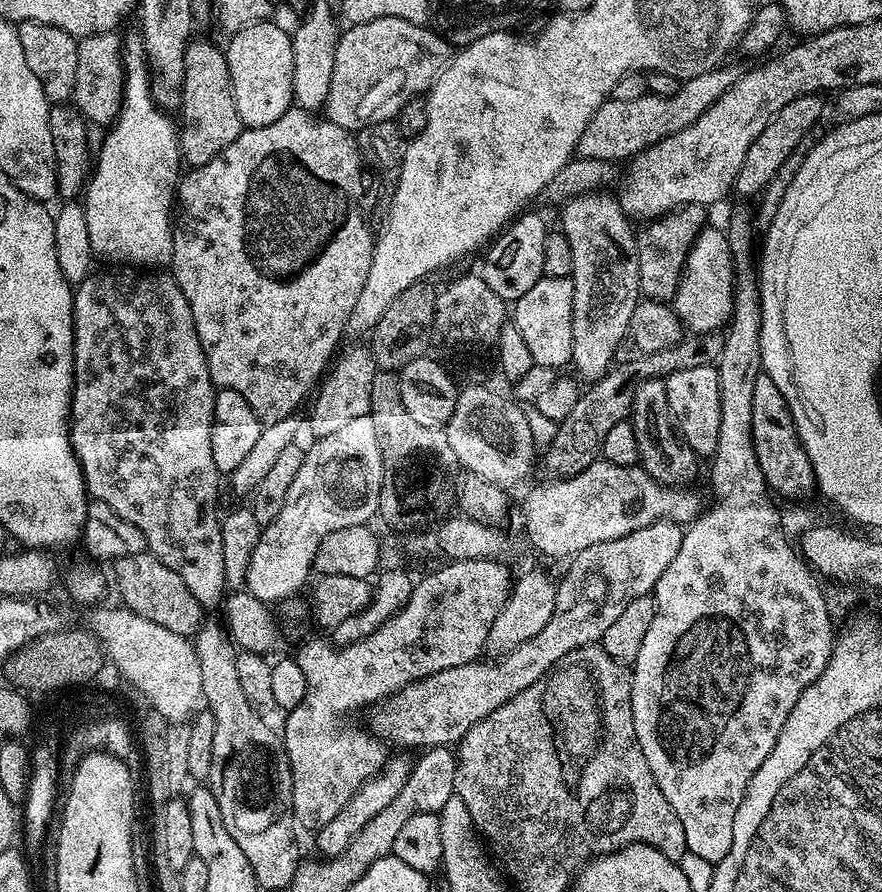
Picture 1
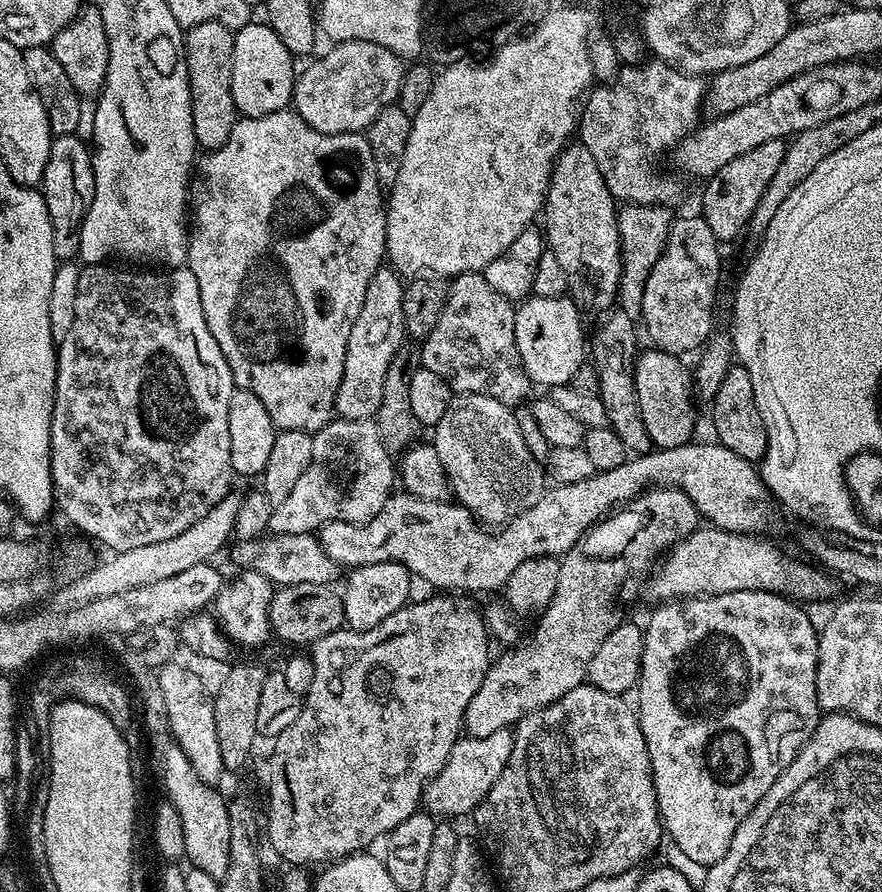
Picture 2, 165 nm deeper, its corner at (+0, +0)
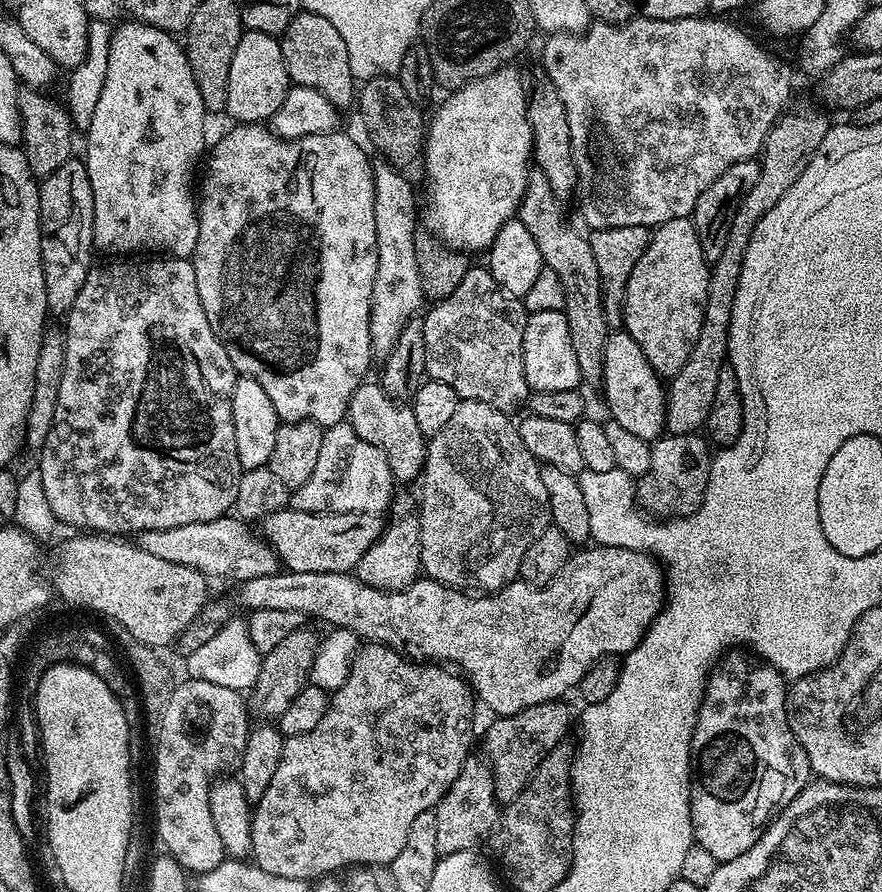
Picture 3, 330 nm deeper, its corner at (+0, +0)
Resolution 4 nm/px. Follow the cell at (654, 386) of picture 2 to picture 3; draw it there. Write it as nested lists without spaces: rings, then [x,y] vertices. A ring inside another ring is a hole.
[[[623,330],[609,331],[602,358],[602,387],[604,404],[608,407],[611,423],[622,426],[638,438],[655,442],[665,435],[666,384],[654,366],[646,362],[642,348]]]

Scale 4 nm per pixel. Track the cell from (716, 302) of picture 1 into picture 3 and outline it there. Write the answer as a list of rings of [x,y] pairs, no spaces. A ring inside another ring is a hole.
[[[674,218],[652,232],[642,258],[638,258],[638,266],[634,266],[634,274],[630,274],[630,282],[626,282],[623,331],[628,332],[634,342],[638,342],[646,362],[650,362],[650,366],[654,366],[662,378],[676,376],[678,370],[686,366],[686,358],[690,358],[694,342],[698,342],[698,330],[702,330],[702,318],[706,310],[709,271],[710,262],[702,254],[700,239],[691,219]]]

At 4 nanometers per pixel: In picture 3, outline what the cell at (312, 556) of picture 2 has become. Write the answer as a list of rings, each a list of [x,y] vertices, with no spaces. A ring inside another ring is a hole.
[[[225,514],[210,522],[190,522],[190,526],[170,526],[170,530],[146,530],[135,537],[134,543],[146,550],[146,554],[154,554],[165,562],[178,562],[178,566],[190,566],[209,578],[221,576],[239,582],[281,571],[276,551],[263,535],[255,536],[248,528],[251,527],[245,521]]]

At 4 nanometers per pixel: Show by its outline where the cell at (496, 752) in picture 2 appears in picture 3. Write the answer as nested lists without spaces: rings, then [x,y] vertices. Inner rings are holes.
[[[563,699],[542,702],[513,716],[496,716],[493,719],[493,724],[484,736],[483,755],[492,770],[497,801],[513,800],[530,782],[541,762],[565,743],[564,735],[568,727],[574,724],[574,712],[572,716],[564,703]]]

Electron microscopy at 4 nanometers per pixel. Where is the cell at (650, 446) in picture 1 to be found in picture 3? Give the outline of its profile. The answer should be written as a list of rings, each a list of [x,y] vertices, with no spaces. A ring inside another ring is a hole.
[[[533,171],[528,177],[528,185],[520,203],[518,218],[522,222],[522,226],[526,226],[526,230],[530,230],[530,235],[534,237],[538,250],[542,250],[544,267],[554,270],[554,274],[558,274],[558,278],[562,278],[562,291],[566,294],[564,313],[566,322],[570,326],[570,342],[574,346],[574,355],[578,357],[580,375],[585,381],[600,382],[602,381],[602,358],[610,326],[606,322],[602,307],[602,286],[598,278],[598,265],[594,263],[594,250],[590,250],[588,236],[585,233],[575,232],[568,225],[568,220],[564,217],[564,207],[565,205],[554,194],[554,190],[550,190],[550,182],[546,182],[546,178],[540,171]]]

